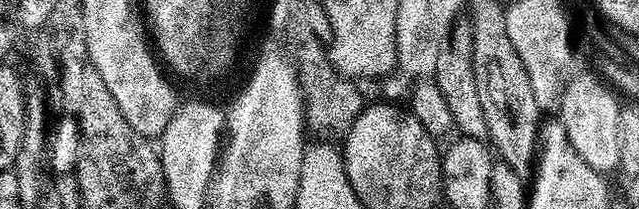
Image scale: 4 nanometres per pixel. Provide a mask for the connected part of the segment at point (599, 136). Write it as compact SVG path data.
M575 74L571 77L564 89L560 121L564 125L564 133L568 133L568 141L572 141L572 149L576 149L576 153L580 153L580 157L584 157L584 161L588 161L588 165L592 165L594 171L599 173L617 172L620 168L620 113L622 107L620 102L618 103L617 97L619 98L619 96L597 74L595 75Z

